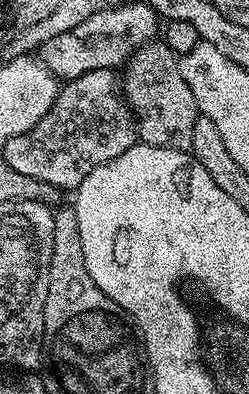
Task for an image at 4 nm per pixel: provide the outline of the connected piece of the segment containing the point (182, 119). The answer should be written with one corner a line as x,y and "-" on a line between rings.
163,39
146,42
128,58
122,69
122,92
128,108
132,110
132,115
136,118
138,137
143,144
155,145
158,149
191,150
194,123
198,116
194,91
190,91
190,87
186,87
186,79
182,79
178,54

